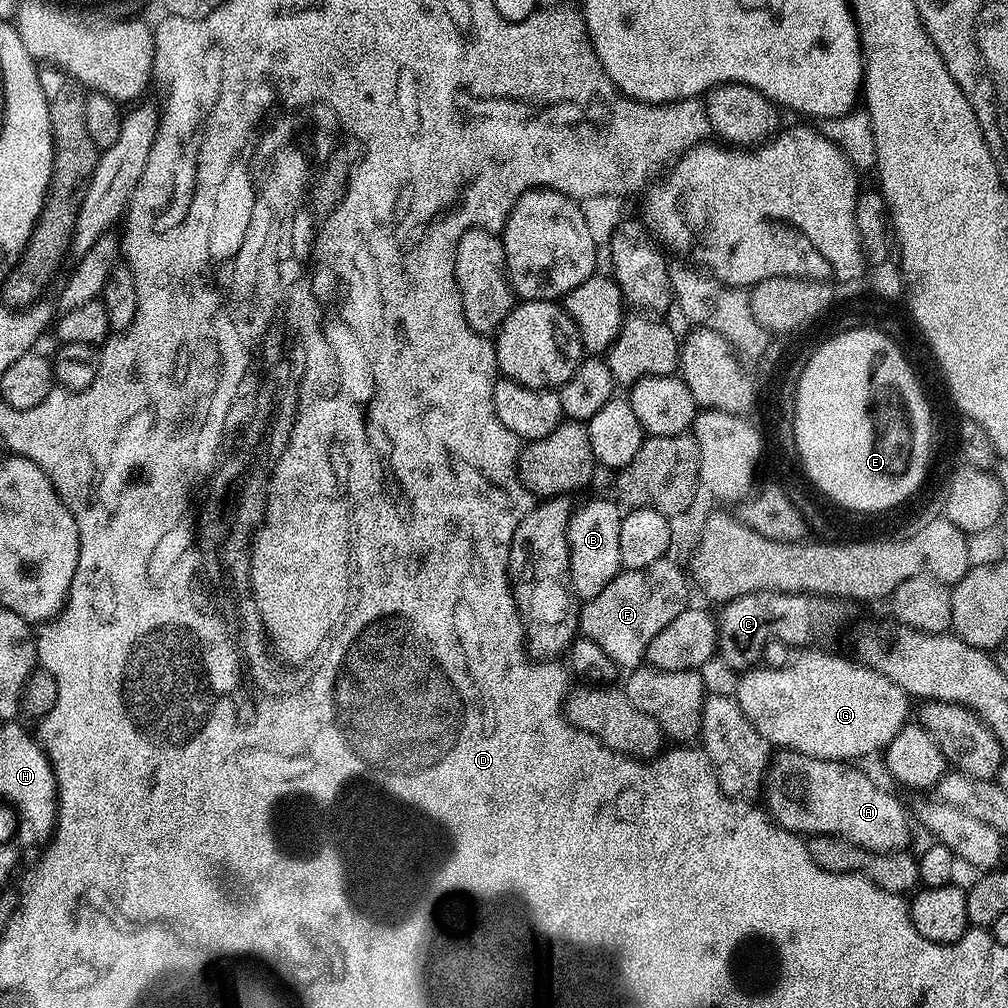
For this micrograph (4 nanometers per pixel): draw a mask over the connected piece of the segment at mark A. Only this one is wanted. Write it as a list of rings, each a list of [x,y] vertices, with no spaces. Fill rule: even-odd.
[[[777,751],[768,765],[762,800],[768,803],[767,815],[787,832],[841,836],[871,852],[902,852],[912,840],[912,828],[899,798],[842,760],[819,760],[801,752]]]

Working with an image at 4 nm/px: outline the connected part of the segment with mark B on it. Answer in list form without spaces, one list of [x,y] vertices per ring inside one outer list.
[[[588,500],[581,508],[579,505],[568,520],[572,591],[584,602],[601,594],[606,584],[622,571],[618,558],[618,526],[622,512],[617,501],[612,500]]]

